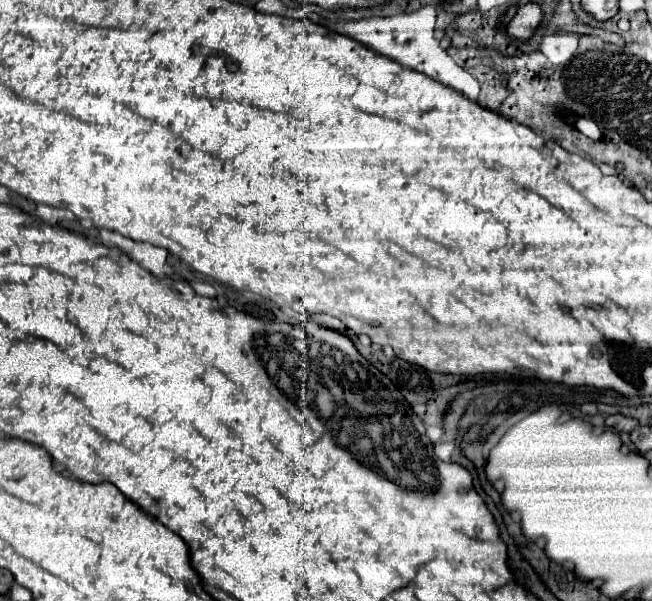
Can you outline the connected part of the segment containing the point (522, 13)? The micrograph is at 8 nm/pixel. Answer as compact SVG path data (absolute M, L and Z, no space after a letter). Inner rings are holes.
M528 2L528 4L520 6L518 12L514 14L514 18L508 22L508 34L512 38L526 40L536 30L540 20L542 20L540 6L536 2Z

